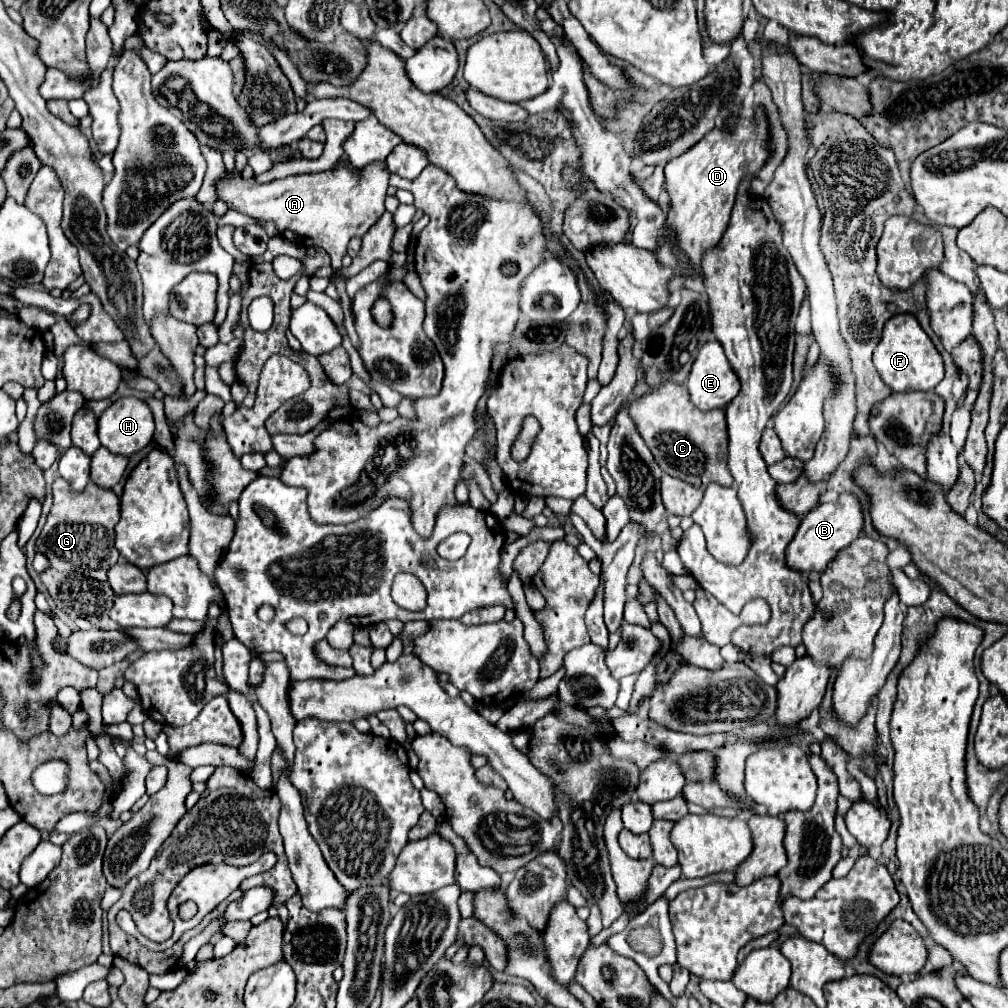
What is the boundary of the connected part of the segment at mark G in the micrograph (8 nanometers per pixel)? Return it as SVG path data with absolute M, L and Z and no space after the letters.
M56 478L52 484L52 510L36 540L36 550L42 552L50 568L60 572L78 570L96 580L106 580L108 568L118 562L120 554L114 546L114 526L120 520L120 500L112 490L88 484L84 492L74 492L70 484Z

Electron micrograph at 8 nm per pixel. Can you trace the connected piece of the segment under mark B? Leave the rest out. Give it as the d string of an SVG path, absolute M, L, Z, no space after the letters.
M844 492L838 496L838 500L816 506L812 512L808 512L804 516L796 536L792 538L792 542L786 548L788 566L794 570L800 570L800 572L806 572L806 570L824 572L828 562L834 560L836 552L840 552L842 548L852 544L862 534L862 528L864 528L862 516L864 516L862 504L852 492Z

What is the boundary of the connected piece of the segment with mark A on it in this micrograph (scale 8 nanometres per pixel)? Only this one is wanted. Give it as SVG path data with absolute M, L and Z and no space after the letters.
M370 164L368 168L362 168L360 176L350 174L350 170L346 170L346 168L338 168L334 172L296 174L296 176L288 176L288 178L274 180L268 184L256 184L252 178L244 180L240 176L240 172L228 172L226 178L218 182L218 198L226 200L230 208L234 208L242 214L254 216L254 218L274 222L278 232L294 244L324 248L330 254L331 266L334 270L338 270L342 266L340 260L346 254L346 246L348 246L350 238L362 236L364 232L368 232L368 228L372 224L376 224L376 220L384 214L386 190L388 190L388 172L384 170L384 164Z

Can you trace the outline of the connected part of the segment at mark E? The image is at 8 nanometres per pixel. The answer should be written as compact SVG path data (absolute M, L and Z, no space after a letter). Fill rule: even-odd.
M710 340L698 352L688 378L692 404L702 412L724 408L738 394L738 390L738 376L730 368L722 344L718 340Z

